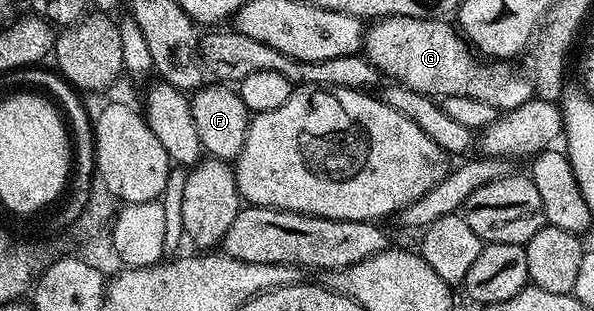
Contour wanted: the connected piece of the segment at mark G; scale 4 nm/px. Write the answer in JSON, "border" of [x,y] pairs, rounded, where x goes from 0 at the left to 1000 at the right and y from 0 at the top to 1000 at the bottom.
{"border":[[[653,51],[638,58],[613,109],[613,180],[625,199],[638,241],[660,251],[668,273],[722,309],[795,309],[795,322],[815,322],[842,360],[875,347],[875,334],[901,312],[897,248],[864,238],[852,206],[820,206],[801,183],[790,135],[756,68],[742,58],[695,58],[694,51]]]}

